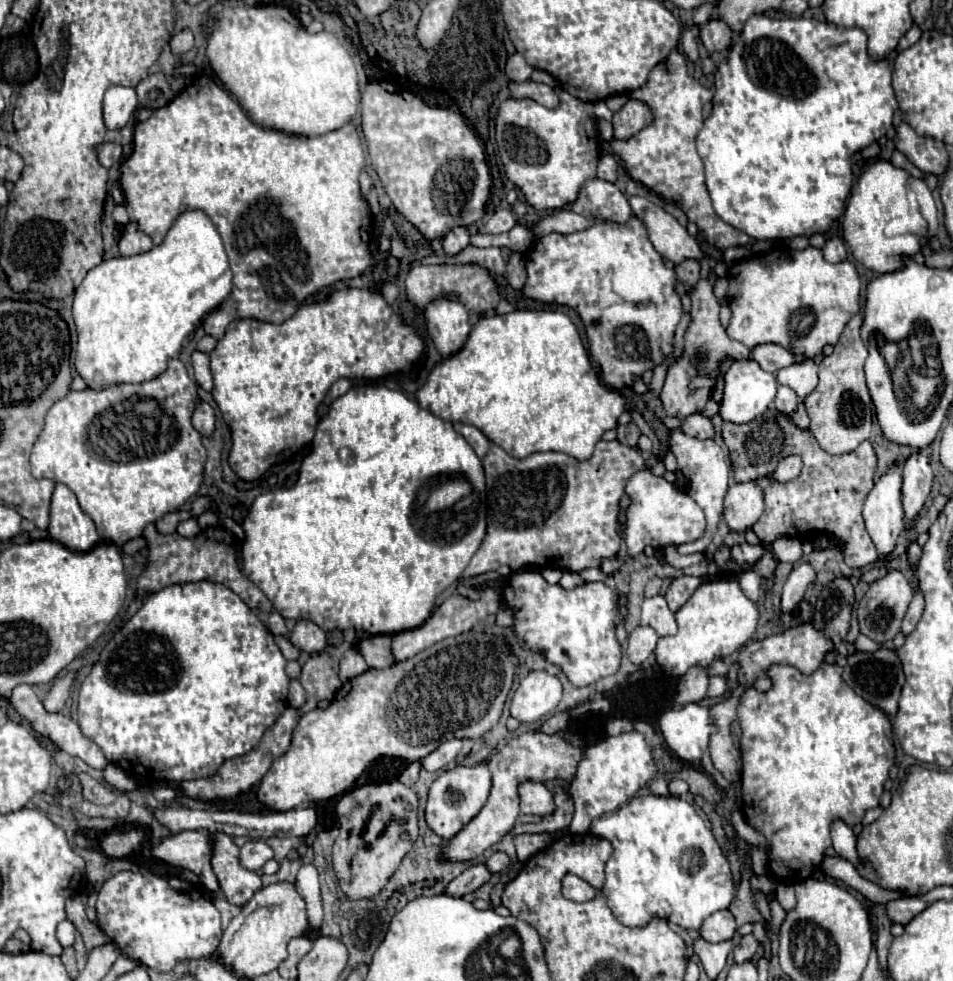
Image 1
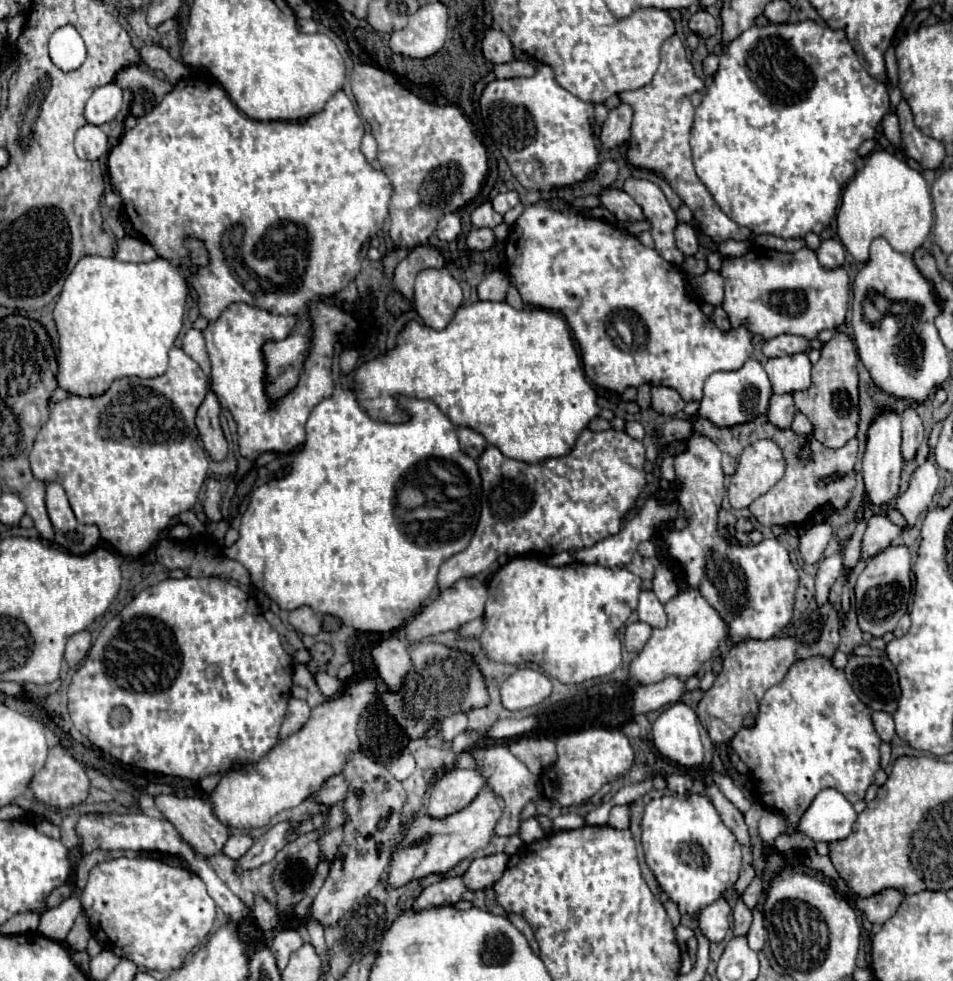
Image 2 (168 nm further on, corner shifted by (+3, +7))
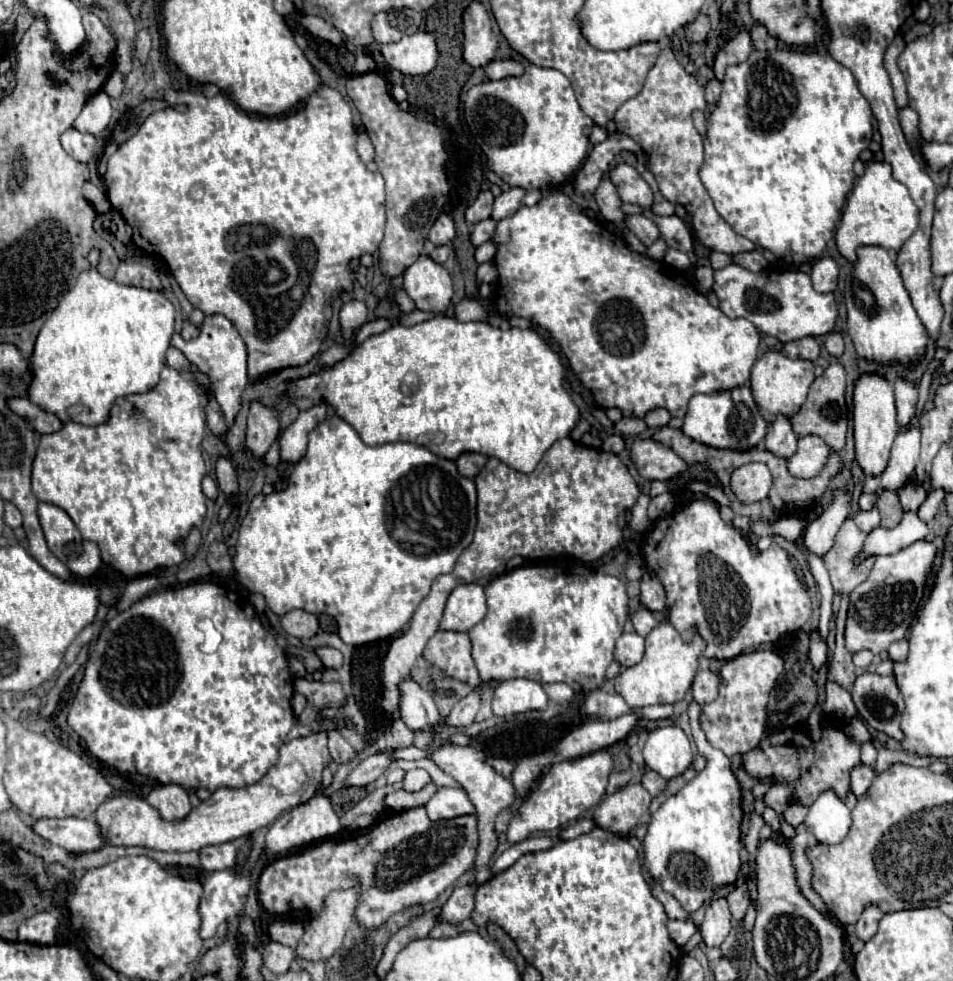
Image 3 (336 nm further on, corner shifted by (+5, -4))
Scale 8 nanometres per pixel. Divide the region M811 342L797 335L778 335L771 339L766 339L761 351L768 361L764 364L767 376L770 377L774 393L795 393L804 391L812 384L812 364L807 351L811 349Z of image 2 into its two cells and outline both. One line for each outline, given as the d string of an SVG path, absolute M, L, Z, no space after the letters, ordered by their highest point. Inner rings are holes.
M778 335L771 339L766 339L761 351L767 359L784 357L796 353L807 352L811 349L811 342L797 335Z
M807 352L772 358L764 364L774 393L804 391L812 384L812 364Z

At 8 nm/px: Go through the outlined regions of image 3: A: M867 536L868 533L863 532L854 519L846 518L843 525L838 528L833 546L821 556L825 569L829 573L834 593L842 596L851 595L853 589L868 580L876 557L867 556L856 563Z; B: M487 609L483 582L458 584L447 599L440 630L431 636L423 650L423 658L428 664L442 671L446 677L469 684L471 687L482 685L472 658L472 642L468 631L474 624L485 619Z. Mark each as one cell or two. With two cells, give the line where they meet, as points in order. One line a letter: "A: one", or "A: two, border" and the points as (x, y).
A: one
B: two, border (440, 630), (454, 629), (467, 632)

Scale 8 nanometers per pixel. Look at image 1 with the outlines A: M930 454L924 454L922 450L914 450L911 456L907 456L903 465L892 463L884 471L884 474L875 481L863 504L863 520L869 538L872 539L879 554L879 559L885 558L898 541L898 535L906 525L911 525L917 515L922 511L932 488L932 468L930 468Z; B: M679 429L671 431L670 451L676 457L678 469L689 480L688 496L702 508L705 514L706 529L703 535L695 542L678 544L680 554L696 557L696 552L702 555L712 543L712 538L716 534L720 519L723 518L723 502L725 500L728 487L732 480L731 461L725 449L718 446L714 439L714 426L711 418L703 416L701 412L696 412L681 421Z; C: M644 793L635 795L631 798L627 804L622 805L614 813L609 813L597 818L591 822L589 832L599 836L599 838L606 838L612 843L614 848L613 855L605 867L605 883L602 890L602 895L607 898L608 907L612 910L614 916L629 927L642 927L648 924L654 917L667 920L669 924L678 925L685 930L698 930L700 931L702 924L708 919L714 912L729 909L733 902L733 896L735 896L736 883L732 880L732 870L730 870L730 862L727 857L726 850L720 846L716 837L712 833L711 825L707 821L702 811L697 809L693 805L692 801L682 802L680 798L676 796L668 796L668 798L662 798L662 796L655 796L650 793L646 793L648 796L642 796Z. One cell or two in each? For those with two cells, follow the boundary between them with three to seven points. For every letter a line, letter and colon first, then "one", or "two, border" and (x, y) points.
A: two, border (902, 466), (900, 492), (904, 520), (907, 524)
B: two, border (678, 429), (694, 437), (711, 439)
C: one

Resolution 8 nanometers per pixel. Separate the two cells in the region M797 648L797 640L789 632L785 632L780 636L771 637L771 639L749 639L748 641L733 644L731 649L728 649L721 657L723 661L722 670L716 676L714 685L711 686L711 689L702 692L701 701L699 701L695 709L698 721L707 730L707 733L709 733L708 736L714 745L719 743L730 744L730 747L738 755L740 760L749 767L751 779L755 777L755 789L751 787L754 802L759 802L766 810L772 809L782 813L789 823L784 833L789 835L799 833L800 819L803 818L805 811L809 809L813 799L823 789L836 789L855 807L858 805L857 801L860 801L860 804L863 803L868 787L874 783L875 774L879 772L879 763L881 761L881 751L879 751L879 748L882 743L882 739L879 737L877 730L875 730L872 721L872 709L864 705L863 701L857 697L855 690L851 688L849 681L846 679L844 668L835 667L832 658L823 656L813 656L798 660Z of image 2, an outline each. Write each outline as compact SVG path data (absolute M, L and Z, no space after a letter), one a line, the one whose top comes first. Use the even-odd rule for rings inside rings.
M785 632L771 639L741 641L733 644L731 649L723 654L720 674L716 676L711 689L702 692L701 701L695 709L698 721L707 730L714 745L730 744L741 727L752 724L759 701L765 696L765 692L771 686L781 683L791 665L798 660L797 648L796 638Z
M813 656L807 659L797 660L796 663L791 665L783 681L775 686L771 686L771 688L765 692L765 696L759 701L757 714L752 724L741 727L741 729L738 730L738 733L731 739L730 747L736 755L738 755L740 760L749 767L751 779L755 777L755 789L751 787L754 802L759 802L766 810L772 809L782 813L789 823L784 833L791 835L799 833L800 819L803 818L805 811L809 809L813 799L815 799L823 789L836 789L855 807L858 805L857 801L860 801L860 804L863 803L868 787L874 783L875 774L879 772L879 763L881 761L881 751L879 751L879 748L881 747L881 743L882 739L879 737L877 730L875 730L872 721L872 709L864 705L863 701L857 697L855 690L851 688L849 681L846 679L844 668L835 667L832 658Z

